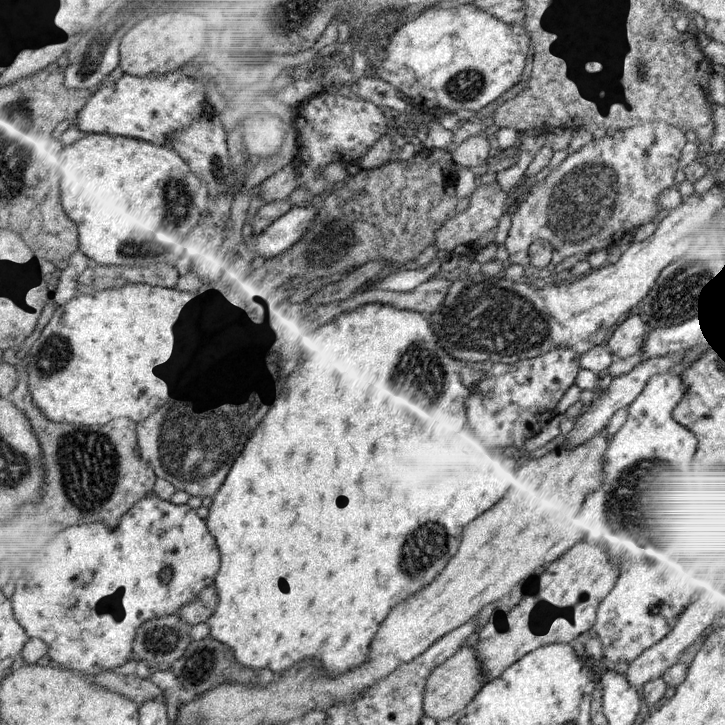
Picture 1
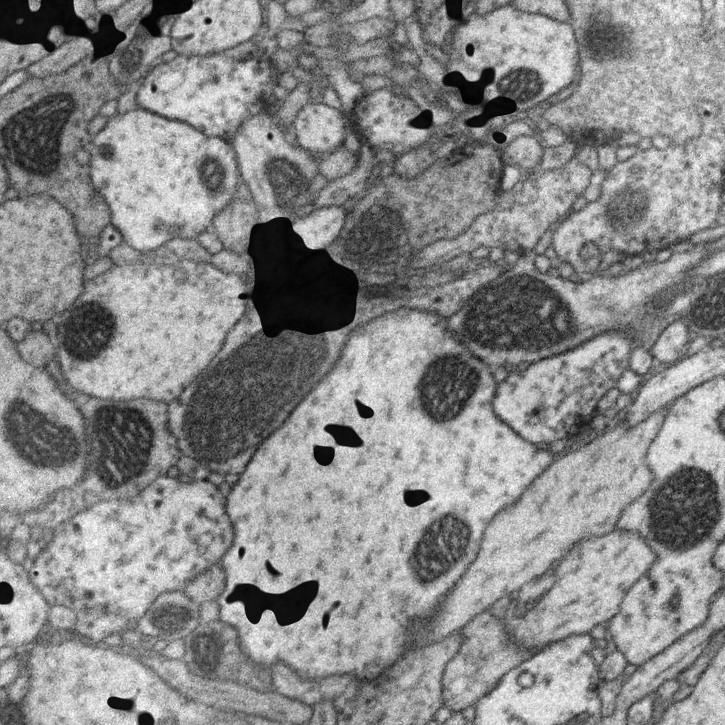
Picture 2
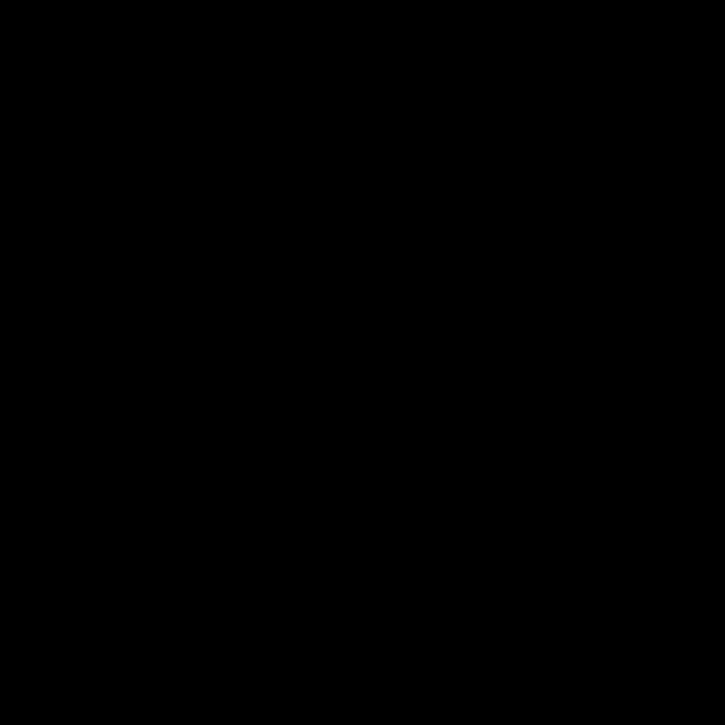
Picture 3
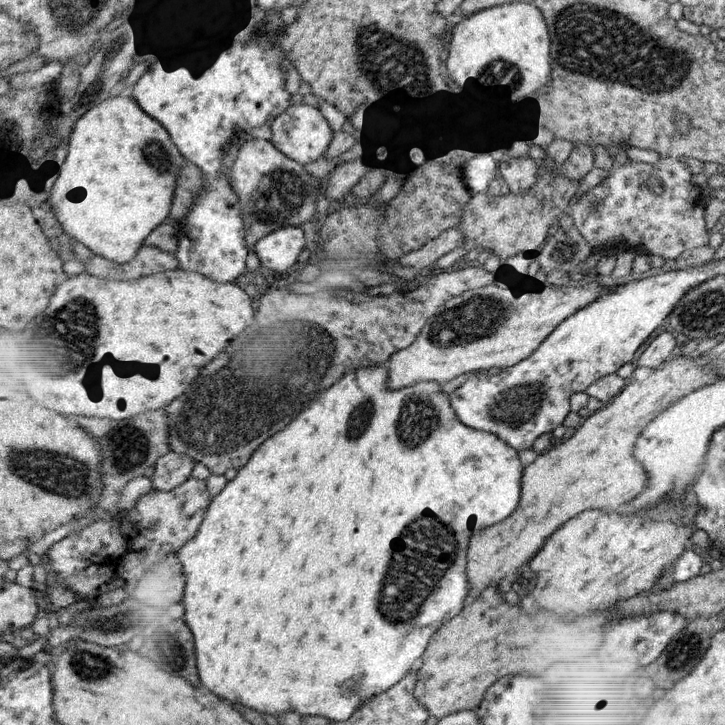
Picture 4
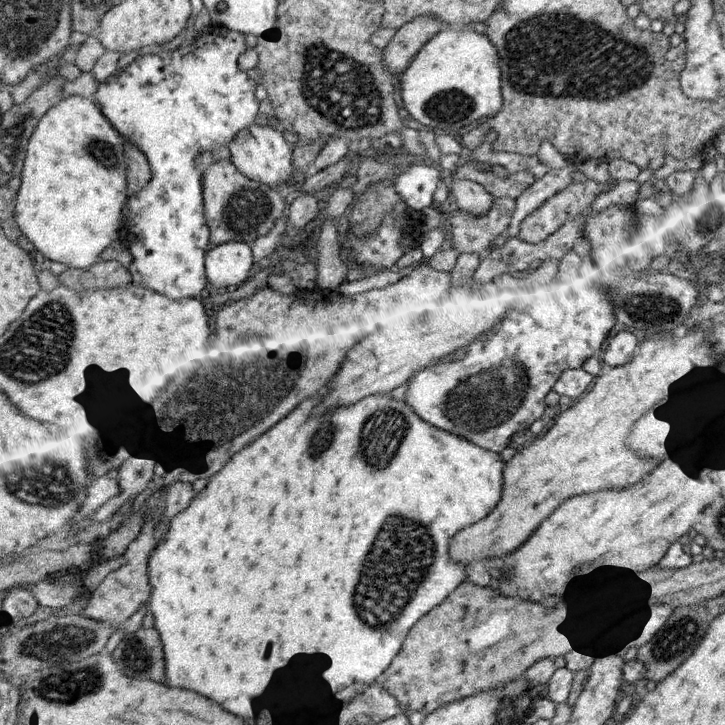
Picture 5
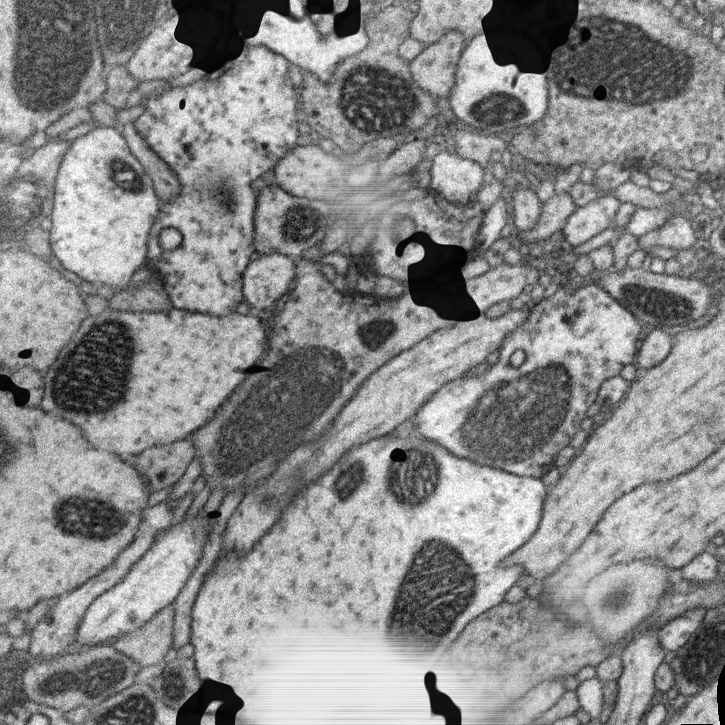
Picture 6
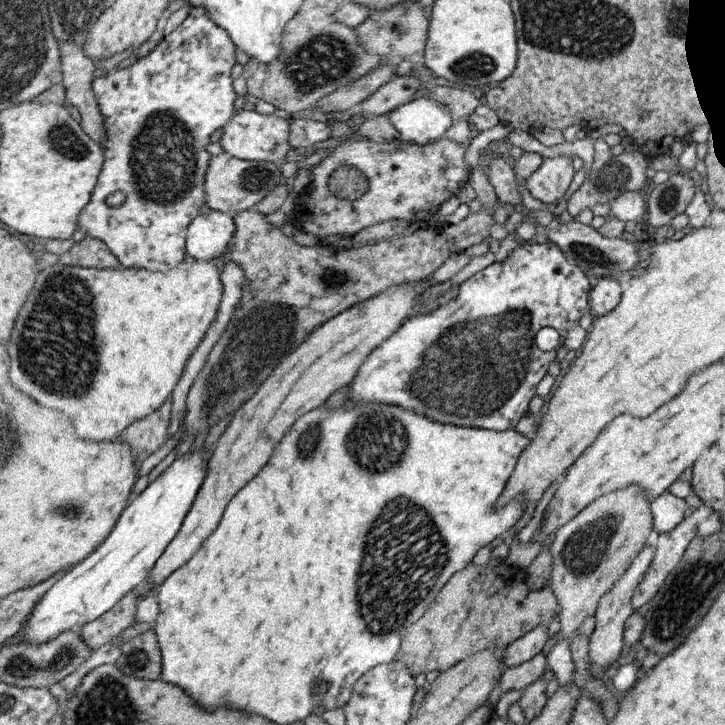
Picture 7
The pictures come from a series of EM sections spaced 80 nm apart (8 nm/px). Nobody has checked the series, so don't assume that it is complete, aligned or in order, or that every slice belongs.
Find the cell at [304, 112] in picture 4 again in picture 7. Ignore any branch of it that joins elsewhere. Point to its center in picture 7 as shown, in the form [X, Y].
[260, 137]

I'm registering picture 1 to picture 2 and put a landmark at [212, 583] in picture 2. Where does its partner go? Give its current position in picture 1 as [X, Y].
[195, 604]

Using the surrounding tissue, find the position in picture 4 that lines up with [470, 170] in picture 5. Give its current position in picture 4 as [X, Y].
[525, 152]

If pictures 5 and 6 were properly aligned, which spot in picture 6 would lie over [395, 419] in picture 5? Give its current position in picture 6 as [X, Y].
[431, 446]

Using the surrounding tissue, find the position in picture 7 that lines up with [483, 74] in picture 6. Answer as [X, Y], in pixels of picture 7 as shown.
[453, 29]

